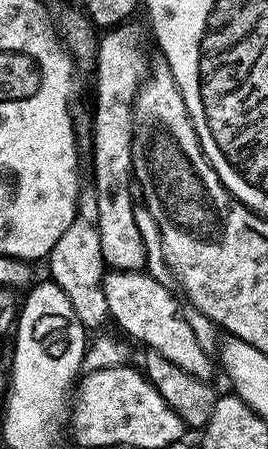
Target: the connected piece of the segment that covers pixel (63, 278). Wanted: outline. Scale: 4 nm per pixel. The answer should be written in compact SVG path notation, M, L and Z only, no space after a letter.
M84 190L79 197L78 217L73 221L73 225L69 225L69 231L65 233L65 237L57 241L57 245L51 250L49 256L50 282L56 283L61 293L69 297L73 309L77 312L77 321L81 321L81 325L91 333L102 332L104 330L102 327L106 323L108 325L111 316L103 288L105 264L98 225L97 197L94 190Z

